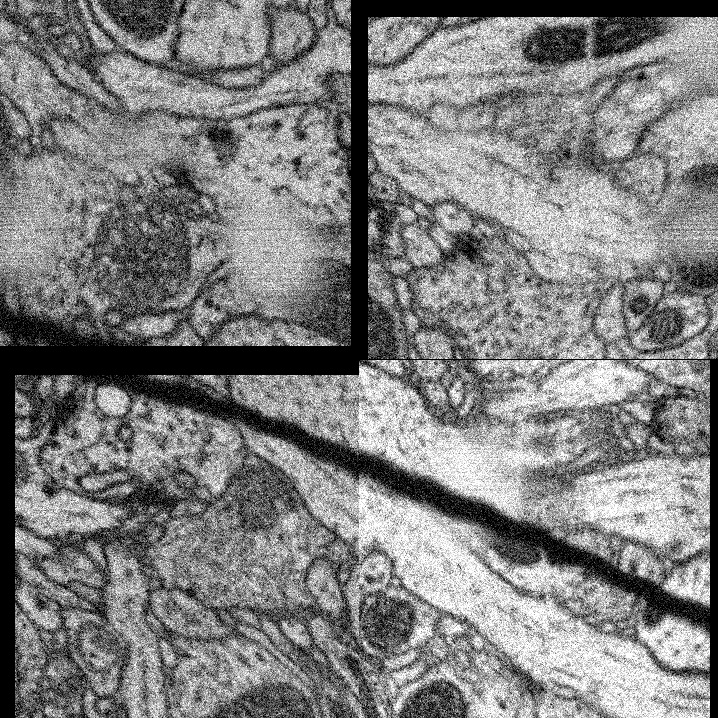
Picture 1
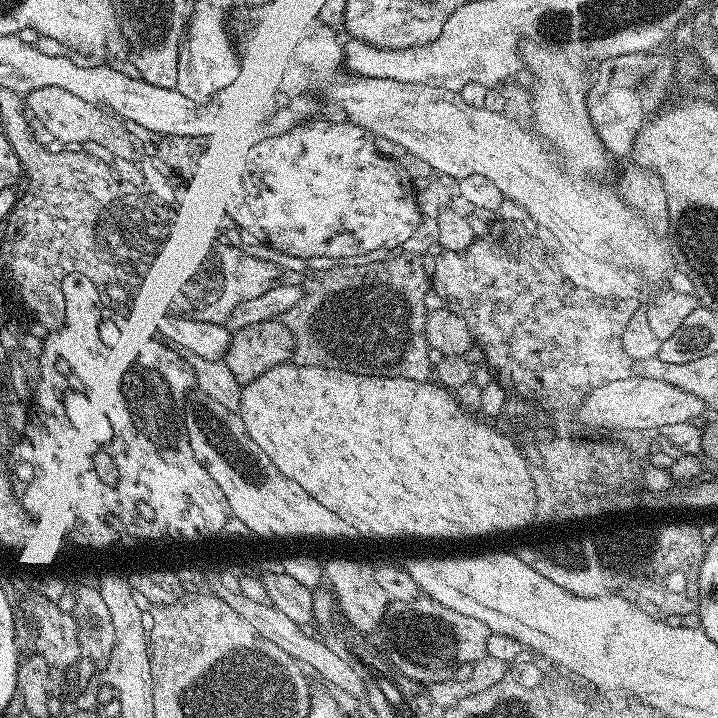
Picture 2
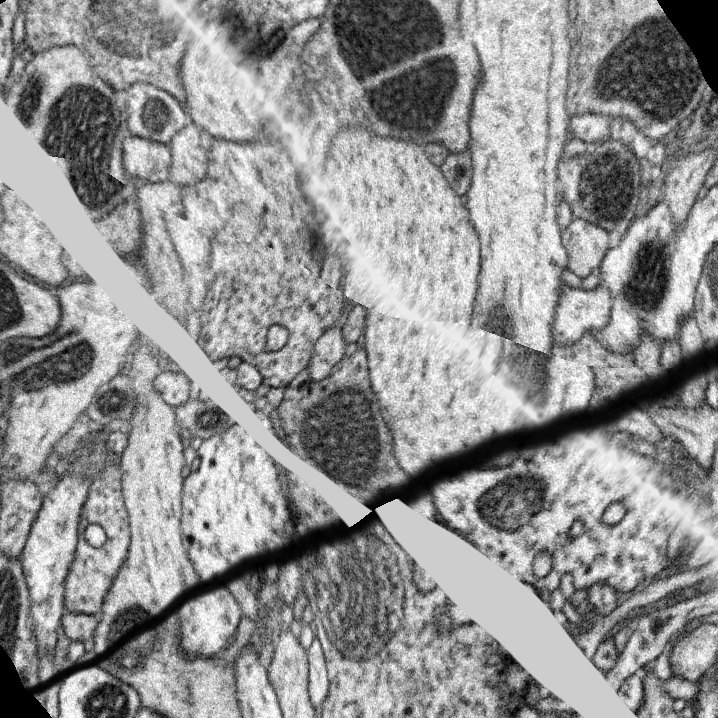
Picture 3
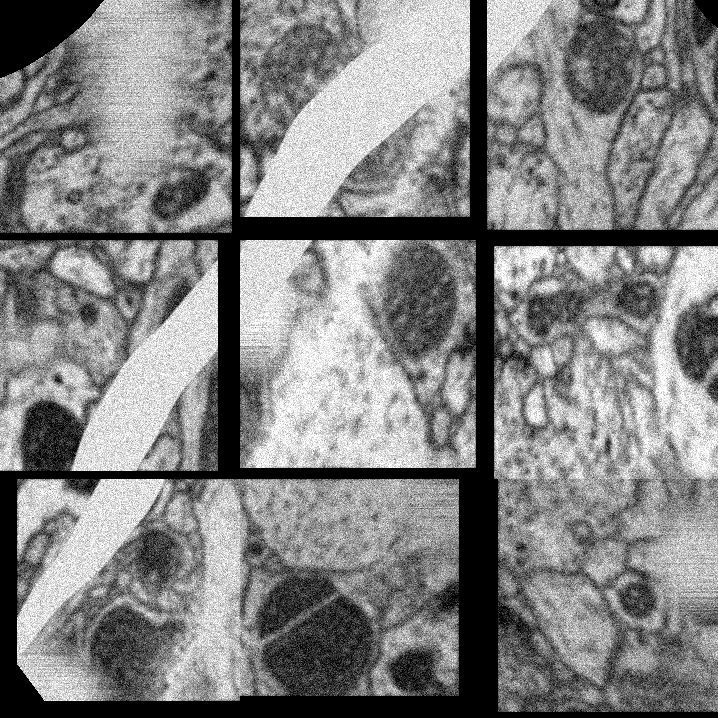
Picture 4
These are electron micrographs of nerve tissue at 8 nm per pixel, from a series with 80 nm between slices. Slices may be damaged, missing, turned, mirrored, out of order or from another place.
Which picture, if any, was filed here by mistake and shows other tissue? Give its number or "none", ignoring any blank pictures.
none

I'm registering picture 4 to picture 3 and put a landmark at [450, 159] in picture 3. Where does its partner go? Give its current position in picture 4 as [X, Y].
[264, 555]

